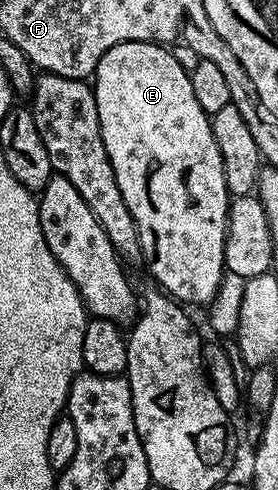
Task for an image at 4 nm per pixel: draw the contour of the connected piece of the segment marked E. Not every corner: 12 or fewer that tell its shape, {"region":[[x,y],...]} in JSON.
{"region":[[169,46],[92,88],[141,258],[183,305],[224,278],[231,194]]}

